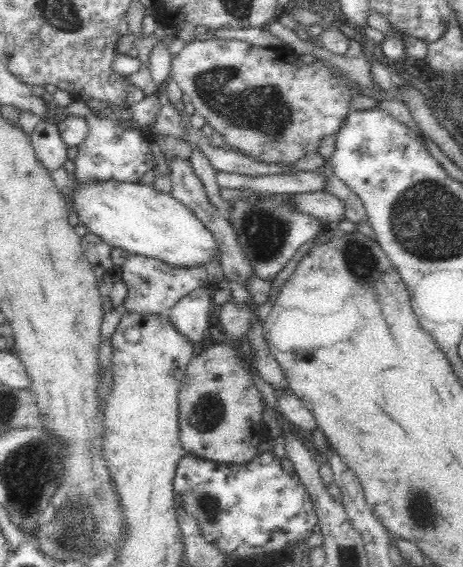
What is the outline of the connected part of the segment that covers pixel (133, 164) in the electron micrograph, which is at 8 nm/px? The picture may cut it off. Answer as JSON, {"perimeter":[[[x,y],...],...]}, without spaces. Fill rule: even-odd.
{"perimeter":[[[133,85],[129,88],[129,98],[125,104],[110,107],[101,112],[91,114],[91,118],[86,121],[88,126],[87,138],[77,147],[77,155],[74,159],[75,183],[79,185],[89,185],[90,183],[137,183],[137,180],[148,174],[155,168],[157,162],[151,155],[149,145],[153,140],[147,138],[140,130],[127,130],[118,126],[119,119],[133,119],[125,113],[124,109],[131,104],[144,98],[143,92]]]}

